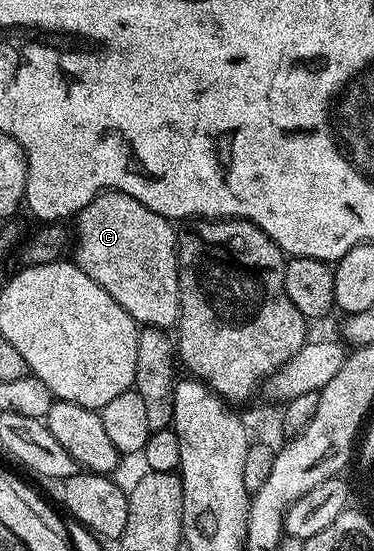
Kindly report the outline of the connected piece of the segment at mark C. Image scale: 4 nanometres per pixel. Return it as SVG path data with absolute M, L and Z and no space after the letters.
M110 190L102 192L84 210L77 213L75 223L78 226L78 234L75 234L75 263L91 279L99 282L99 286L103 286L103 290L107 290L107 294L111 294L111 298L115 298L115 302L119 302L119 306L127 310L127 314L138 326L172 329L181 318L181 295L177 264L178 229L171 221L155 214L155 210L147 210L143 202L122 192Z

